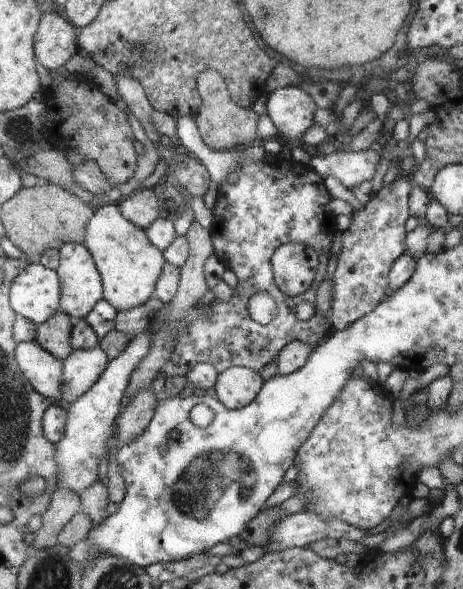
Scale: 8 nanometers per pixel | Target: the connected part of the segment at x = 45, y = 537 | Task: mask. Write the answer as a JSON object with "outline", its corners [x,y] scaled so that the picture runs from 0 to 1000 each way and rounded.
{"outline":[[[123,829],[110,846],[110,861],[93,873],[91,893],[78,903],[78,912],[65,927],[73,935],[102,934],[119,927],[132,900],[153,885],[153,879],[177,868],[171,842],[145,829]]]}

